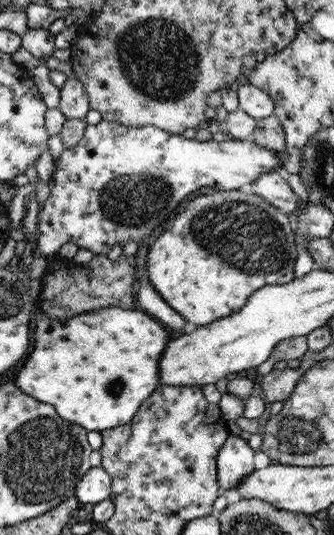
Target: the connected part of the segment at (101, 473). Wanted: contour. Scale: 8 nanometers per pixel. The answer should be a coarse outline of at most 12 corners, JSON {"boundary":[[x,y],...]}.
{"boundary":[[92,467],[77,482],[73,494],[84,507],[108,498],[112,479]]}

